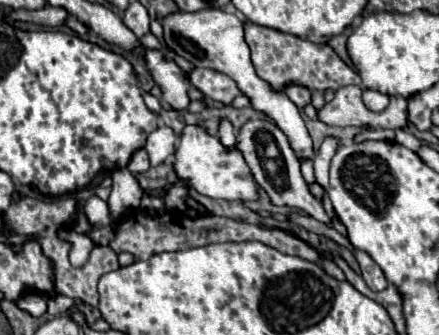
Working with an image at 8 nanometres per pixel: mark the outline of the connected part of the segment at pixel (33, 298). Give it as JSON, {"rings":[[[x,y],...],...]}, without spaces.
{"rings":[[[26,292],[20,296],[20,300],[16,302],[22,310],[26,310],[32,316],[42,316],[46,312],[46,302],[48,296],[42,292]]]}

